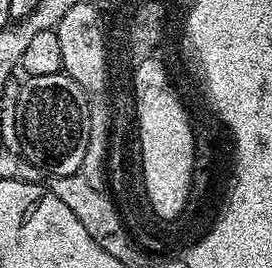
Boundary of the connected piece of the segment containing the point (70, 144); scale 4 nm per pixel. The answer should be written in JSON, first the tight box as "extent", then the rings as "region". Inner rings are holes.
{"extent":[17,72,90,178],"region":[[[64,72],[35,76],[26,83],[17,91],[20,153],[42,175],[58,178],[78,173],[87,153],[90,95]]]}

